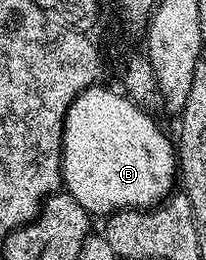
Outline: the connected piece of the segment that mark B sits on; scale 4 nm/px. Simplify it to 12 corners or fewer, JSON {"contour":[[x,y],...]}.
{"contour":[[104,84],[69,106],[64,189],[90,215],[174,193],[174,143]]}

